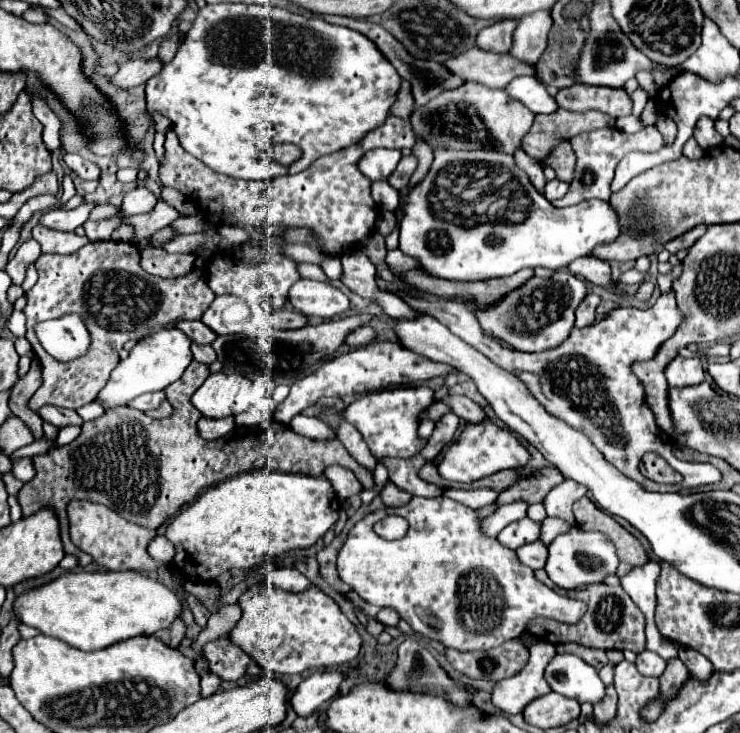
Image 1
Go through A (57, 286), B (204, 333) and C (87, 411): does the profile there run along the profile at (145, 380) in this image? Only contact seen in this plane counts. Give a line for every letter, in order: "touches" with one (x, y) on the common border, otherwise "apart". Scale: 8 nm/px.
A: touches (107, 381)
B: touches (184, 333)
C: touches (100, 405)

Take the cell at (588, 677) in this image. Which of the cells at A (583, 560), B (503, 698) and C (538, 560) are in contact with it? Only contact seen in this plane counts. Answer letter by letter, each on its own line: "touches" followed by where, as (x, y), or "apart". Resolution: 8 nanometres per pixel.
A: apart
B: touches (544, 674)
C: apart

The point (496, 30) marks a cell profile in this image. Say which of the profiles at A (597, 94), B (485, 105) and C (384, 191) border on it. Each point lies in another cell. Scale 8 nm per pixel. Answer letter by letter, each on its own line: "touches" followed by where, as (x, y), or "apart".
A: apart
B: apart
C: apart

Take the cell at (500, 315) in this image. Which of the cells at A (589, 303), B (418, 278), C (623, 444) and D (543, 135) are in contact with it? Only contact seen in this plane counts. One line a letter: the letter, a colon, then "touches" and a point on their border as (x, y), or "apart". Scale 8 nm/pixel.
A: touches (577, 307)
B: touches (504, 296)
C: touches (513, 347)
D: apart

